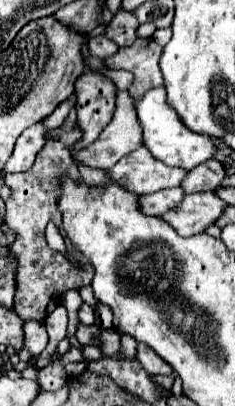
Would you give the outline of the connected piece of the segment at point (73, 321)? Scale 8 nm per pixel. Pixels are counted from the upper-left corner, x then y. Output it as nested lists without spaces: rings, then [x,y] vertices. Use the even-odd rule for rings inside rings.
[[[76,289],[68,290],[62,296],[62,303],[67,308],[68,311],[68,336],[73,336],[77,329],[77,324],[79,323],[79,318],[77,316],[77,311],[82,304],[82,298]]]

